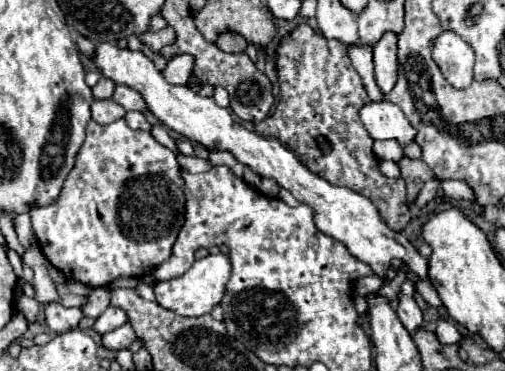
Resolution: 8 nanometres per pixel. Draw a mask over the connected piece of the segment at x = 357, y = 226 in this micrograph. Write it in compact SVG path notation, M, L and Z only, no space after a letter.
M99 43L97 53L95 53L95 65L101 71L101 75L113 79L115 83L123 83L127 87L133 87L143 95L147 101L149 111L169 129L177 131L179 135L187 137L189 141L195 141L203 145L209 151L227 151L231 153L241 165L251 167L259 177L269 177L273 179L279 187L287 189L297 201L309 205L313 209L313 219L315 225L321 233L341 241L357 259L367 263L375 275L385 279L385 273L391 265L393 259L401 259L413 273L421 277L421 281L415 285L417 293L423 295L423 299L431 307L441 307L441 299L435 291L435 287L425 279L427 277L427 259L417 253L417 249L397 231L389 229L381 215L377 213L375 205L345 187L329 185L329 181L317 177L311 173L303 161L283 143L277 139L267 139L259 135L257 131L249 131L241 123L233 121L233 115L229 109L219 107L213 97L201 97L193 93L187 85L171 85L165 81L165 77L155 69L149 57L145 57L141 51L129 51L129 49L119 49L117 45L111 43Z

